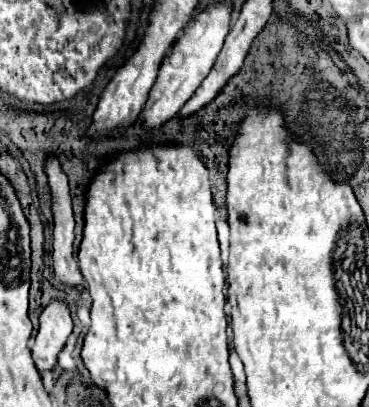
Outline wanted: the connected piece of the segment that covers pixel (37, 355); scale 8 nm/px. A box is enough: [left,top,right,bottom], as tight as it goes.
[32,300,72,372]

